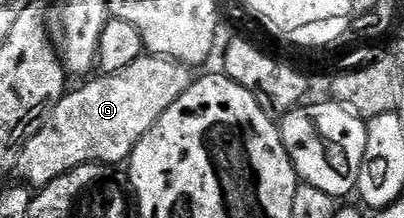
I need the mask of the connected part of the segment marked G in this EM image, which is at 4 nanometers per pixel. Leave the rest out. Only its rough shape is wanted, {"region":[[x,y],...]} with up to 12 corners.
{"region":[[144,53],[68,90],[27,138],[32,189],[130,160],[192,68]]}

